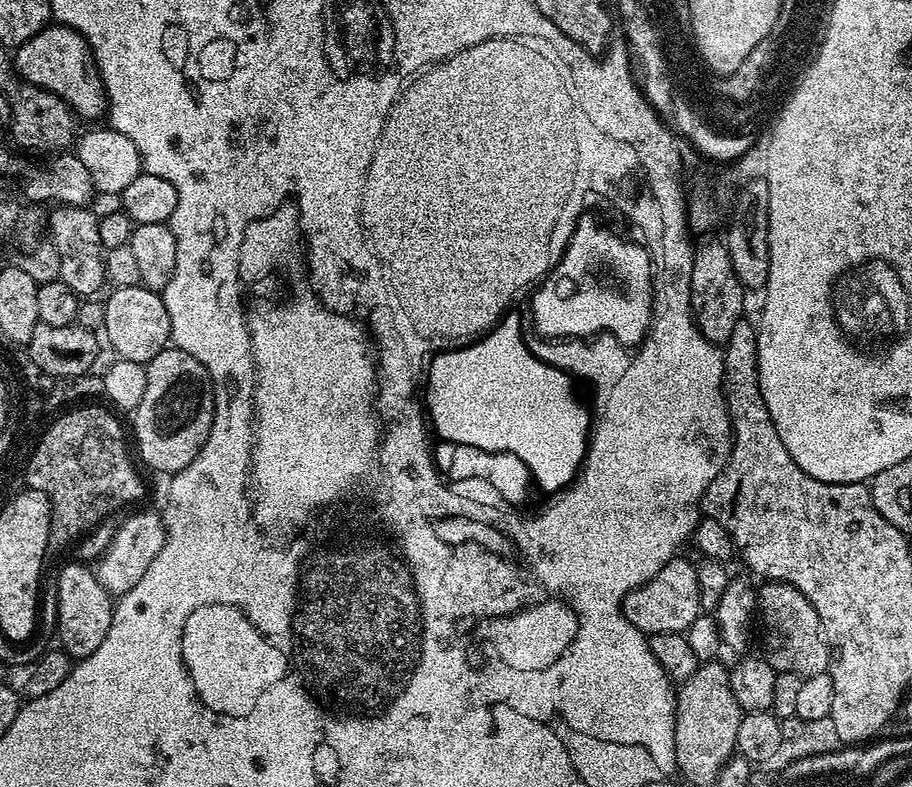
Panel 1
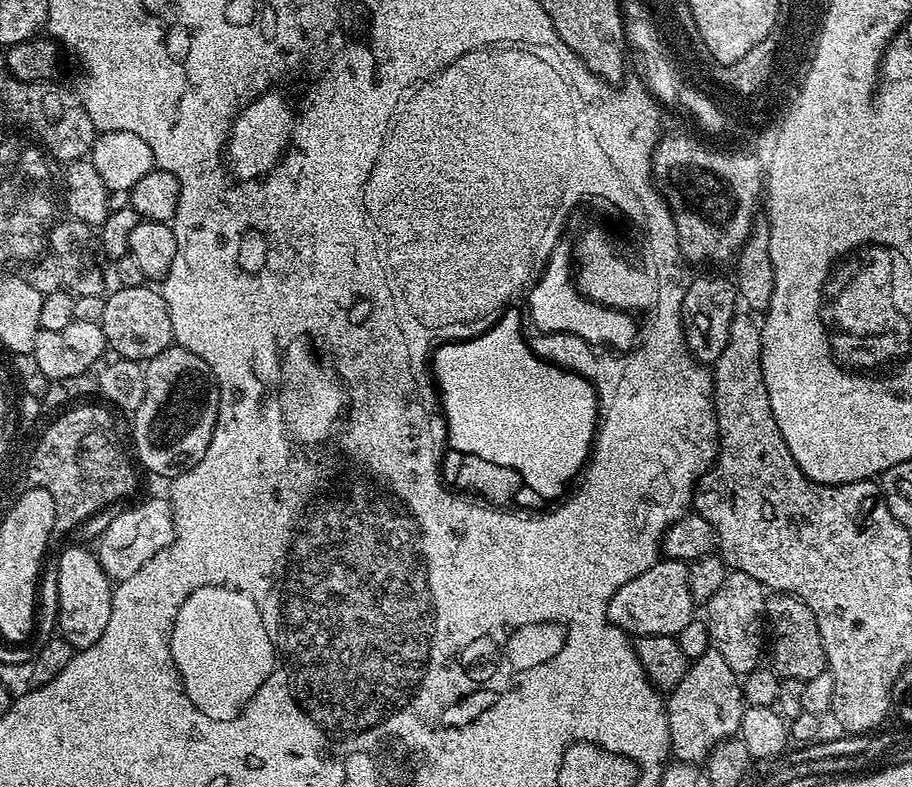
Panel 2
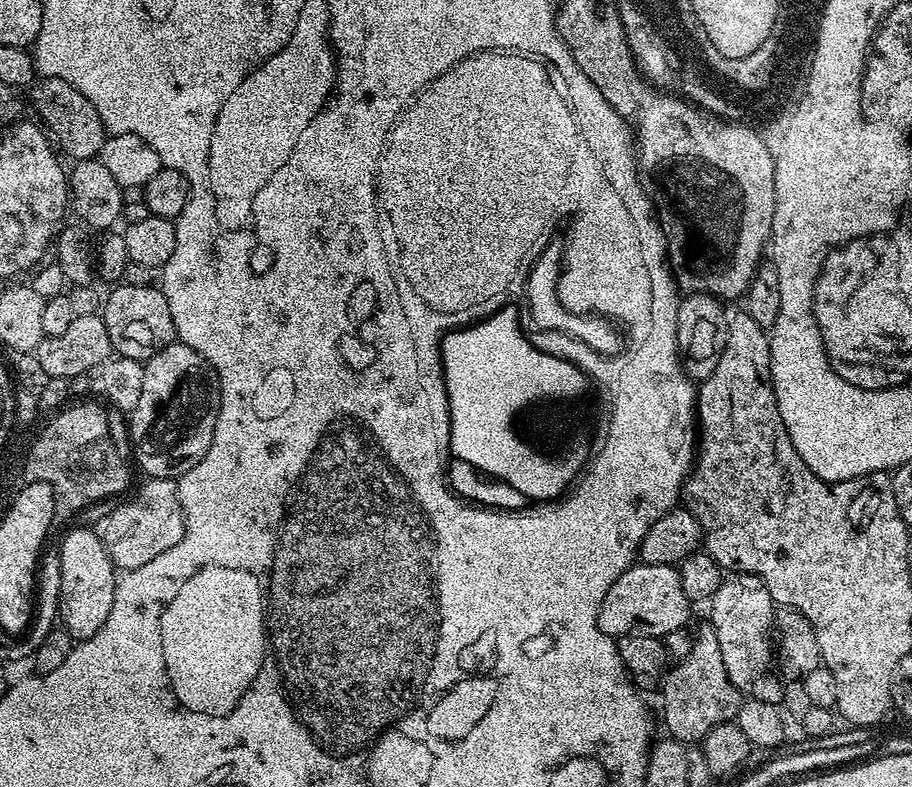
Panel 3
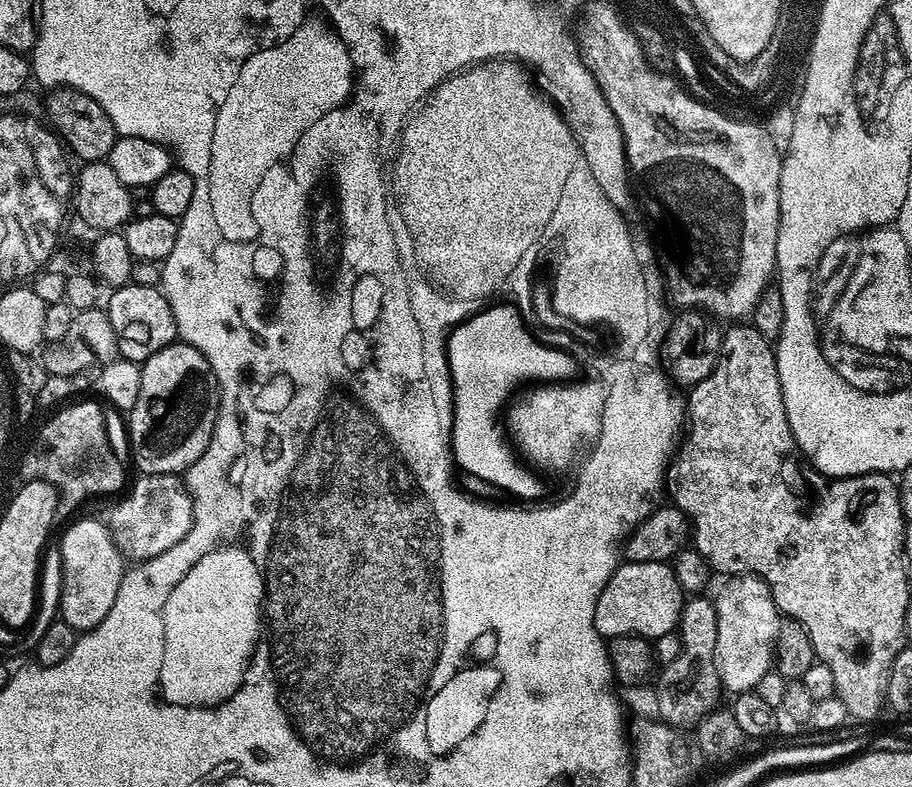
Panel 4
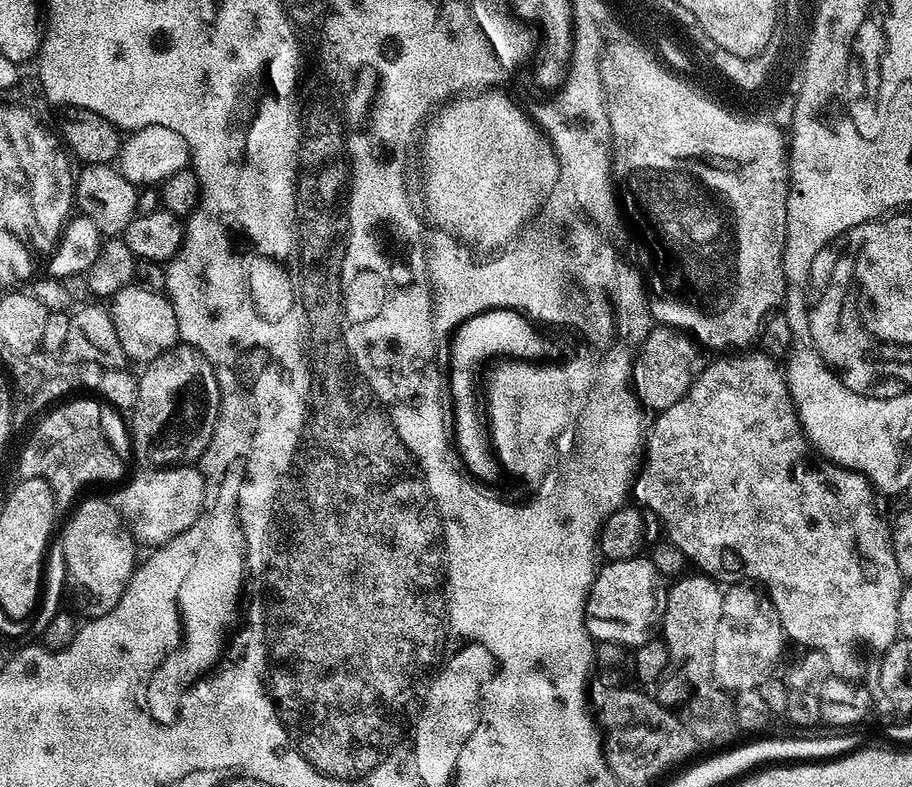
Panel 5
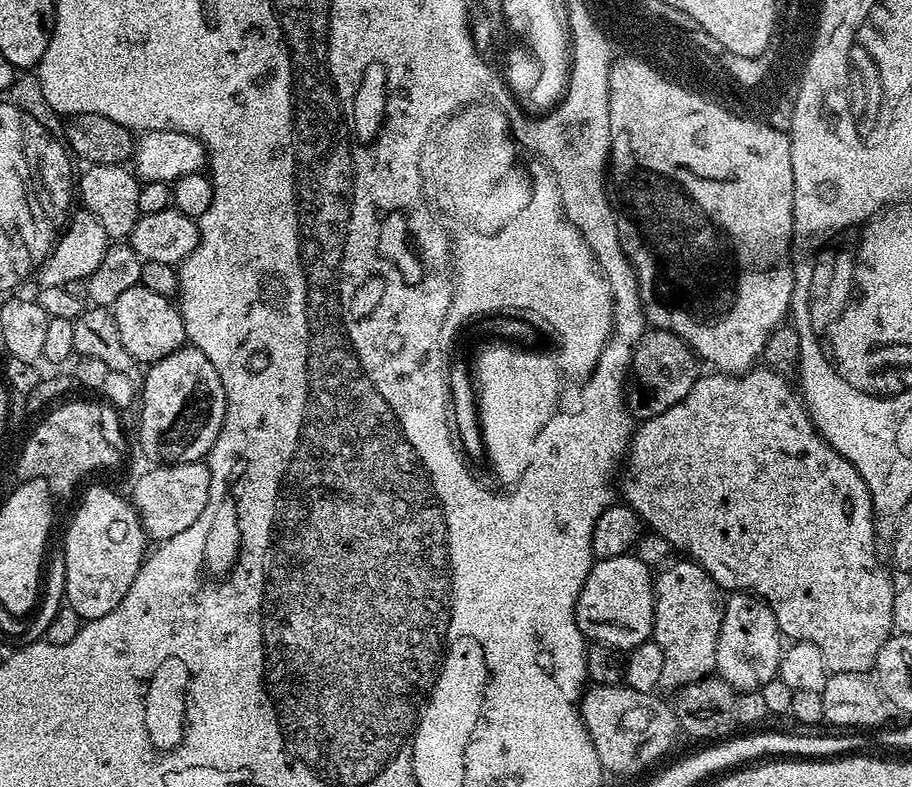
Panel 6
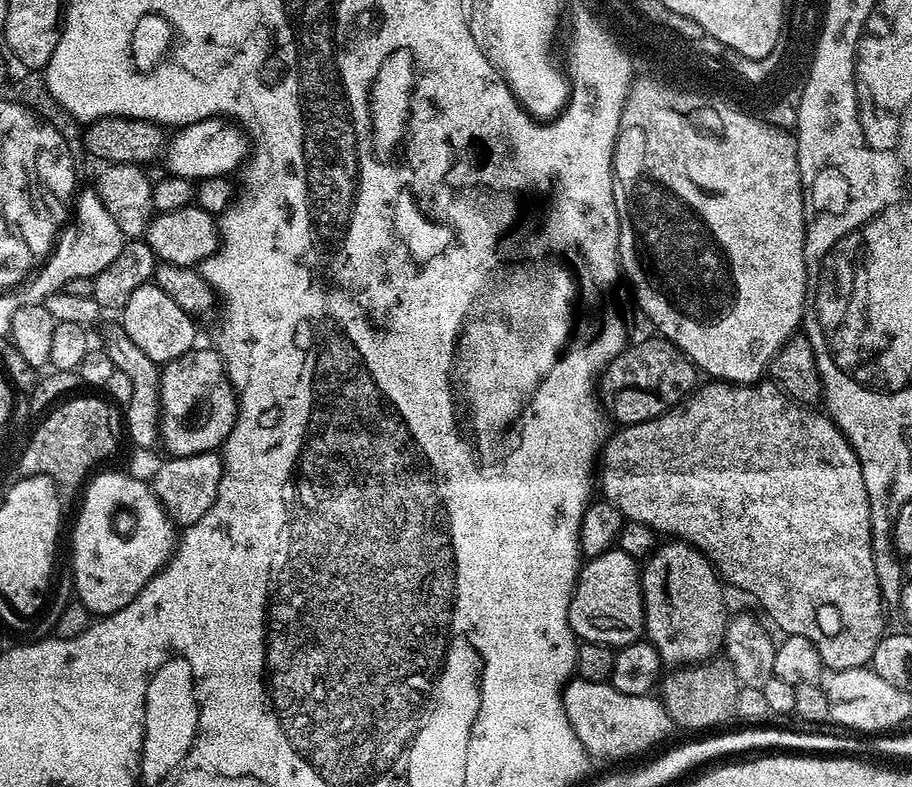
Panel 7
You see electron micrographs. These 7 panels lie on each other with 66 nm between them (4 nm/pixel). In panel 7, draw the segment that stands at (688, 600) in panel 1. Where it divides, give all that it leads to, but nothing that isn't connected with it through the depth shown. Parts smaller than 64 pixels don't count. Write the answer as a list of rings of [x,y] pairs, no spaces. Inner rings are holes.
[[[614,546],[600,556],[585,559],[580,575],[576,577],[576,588],[572,591],[568,621],[572,627],[572,633],[589,644],[625,646],[639,641],[645,635],[644,595],[640,589],[640,568],[636,557],[626,554],[619,546]]]

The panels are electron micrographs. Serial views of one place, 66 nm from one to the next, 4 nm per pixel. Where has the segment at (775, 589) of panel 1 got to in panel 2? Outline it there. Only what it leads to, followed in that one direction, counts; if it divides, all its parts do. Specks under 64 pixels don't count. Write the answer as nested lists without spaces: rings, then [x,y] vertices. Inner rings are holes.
[[[787,594],[769,595],[766,607],[766,628],[769,633],[772,631],[770,664],[781,679],[806,681],[827,671],[822,638],[818,634],[818,622],[810,606],[806,606],[806,602]]]

